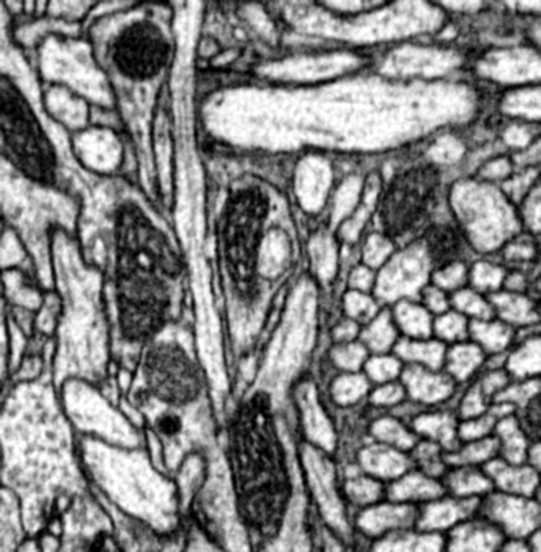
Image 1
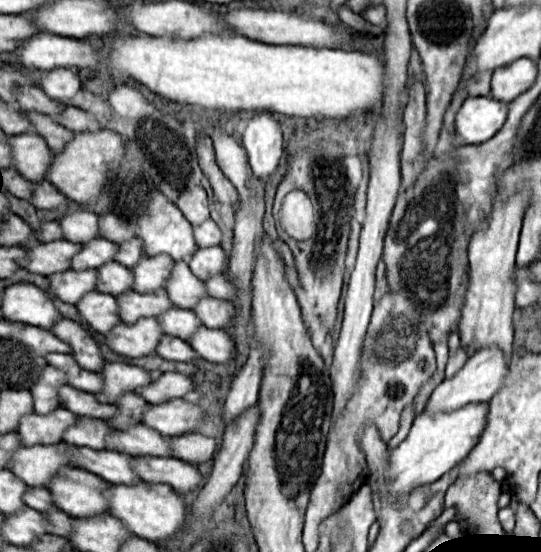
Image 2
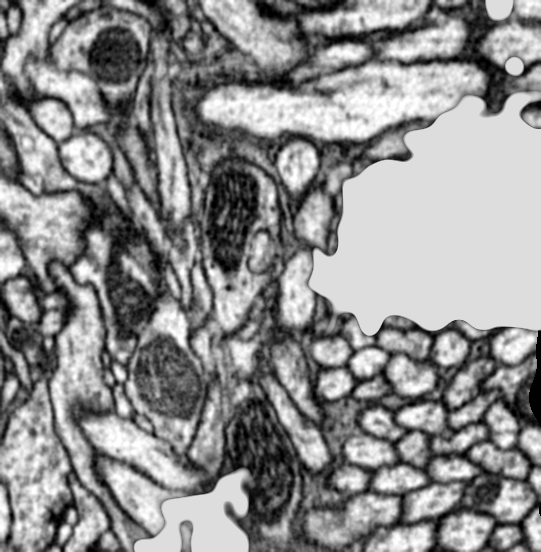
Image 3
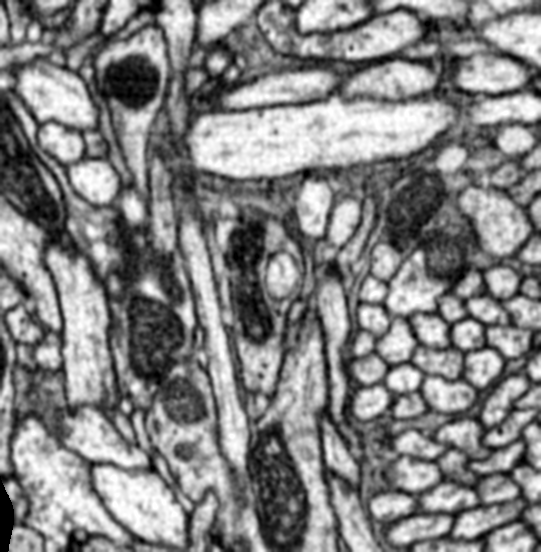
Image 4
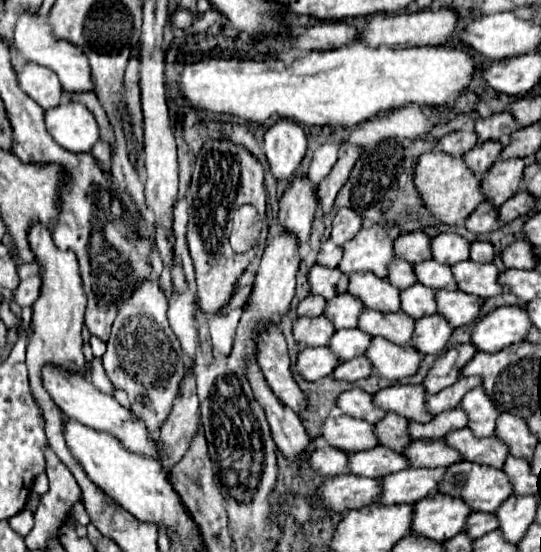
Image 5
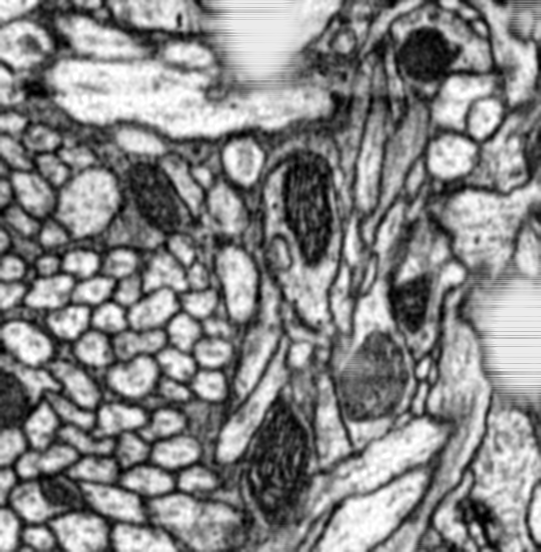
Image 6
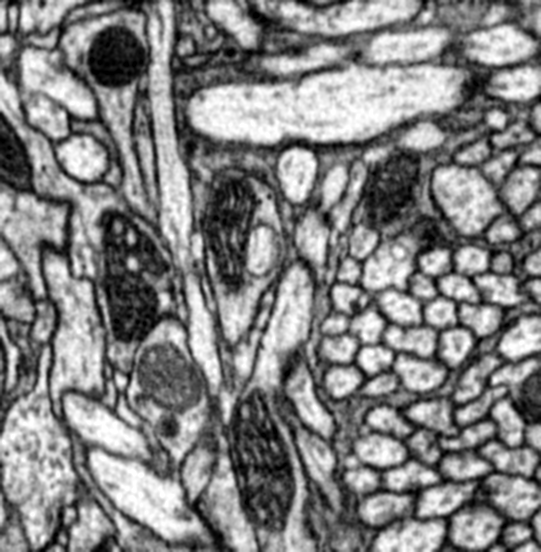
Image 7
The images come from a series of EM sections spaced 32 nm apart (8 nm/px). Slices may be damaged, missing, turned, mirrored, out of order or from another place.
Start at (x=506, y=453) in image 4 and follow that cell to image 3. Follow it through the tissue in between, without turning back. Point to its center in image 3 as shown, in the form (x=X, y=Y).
(x=471, y=435)

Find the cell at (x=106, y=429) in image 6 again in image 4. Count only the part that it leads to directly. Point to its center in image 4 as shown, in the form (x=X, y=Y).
(x=465, y=435)

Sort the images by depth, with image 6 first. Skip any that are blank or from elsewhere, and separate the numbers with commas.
6, 3, 5, 7, 1, 2, 4

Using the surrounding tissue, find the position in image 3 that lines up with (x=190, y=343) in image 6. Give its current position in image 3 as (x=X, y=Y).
(x=350, y=343)

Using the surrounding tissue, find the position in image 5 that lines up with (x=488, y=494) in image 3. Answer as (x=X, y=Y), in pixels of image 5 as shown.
(x=460, y=482)

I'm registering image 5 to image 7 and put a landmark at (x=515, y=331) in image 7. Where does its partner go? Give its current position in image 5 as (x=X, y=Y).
(x=494, y=320)

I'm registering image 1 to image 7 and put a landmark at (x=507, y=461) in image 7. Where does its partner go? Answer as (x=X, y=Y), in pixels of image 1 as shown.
(x=505, y=480)

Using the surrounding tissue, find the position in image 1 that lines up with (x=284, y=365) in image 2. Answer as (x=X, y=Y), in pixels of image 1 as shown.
(x=280, y=403)

